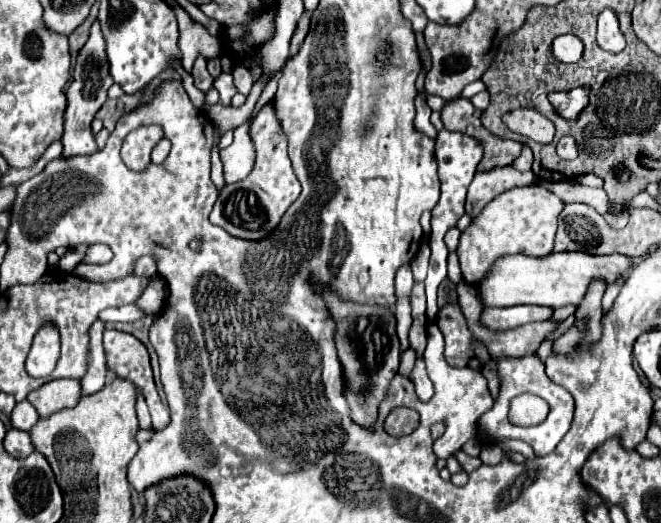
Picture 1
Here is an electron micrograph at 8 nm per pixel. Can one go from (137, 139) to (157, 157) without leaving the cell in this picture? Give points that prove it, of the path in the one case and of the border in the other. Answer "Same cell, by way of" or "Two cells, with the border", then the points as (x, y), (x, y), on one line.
Two cells, with the border (151, 162), (150, 156), (153, 148), (164, 137)

